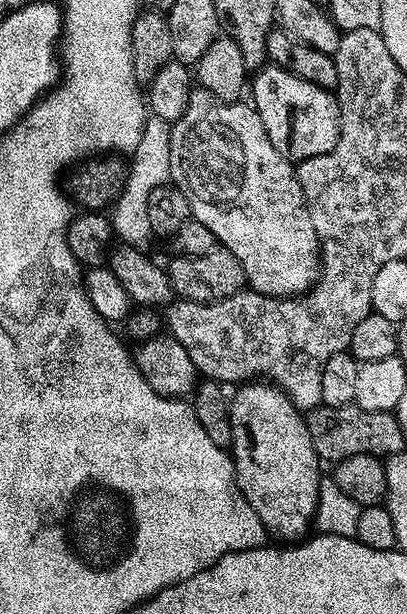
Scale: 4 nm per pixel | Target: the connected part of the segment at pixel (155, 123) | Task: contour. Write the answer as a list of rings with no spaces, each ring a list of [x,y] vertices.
[[[151,115],[142,126],[140,140],[132,152],[124,187],[110,208],[111,231],[125,245],[141,247],[151,237],[148,224],[148,197],[153,188],[171,181],[171,123]]]

